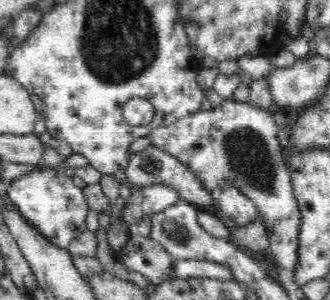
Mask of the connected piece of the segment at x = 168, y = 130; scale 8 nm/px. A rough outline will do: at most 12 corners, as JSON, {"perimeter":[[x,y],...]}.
{"perimeter":[[224,98],[145,137],[252,200],[295,269],[301,211],[270,109]]}

